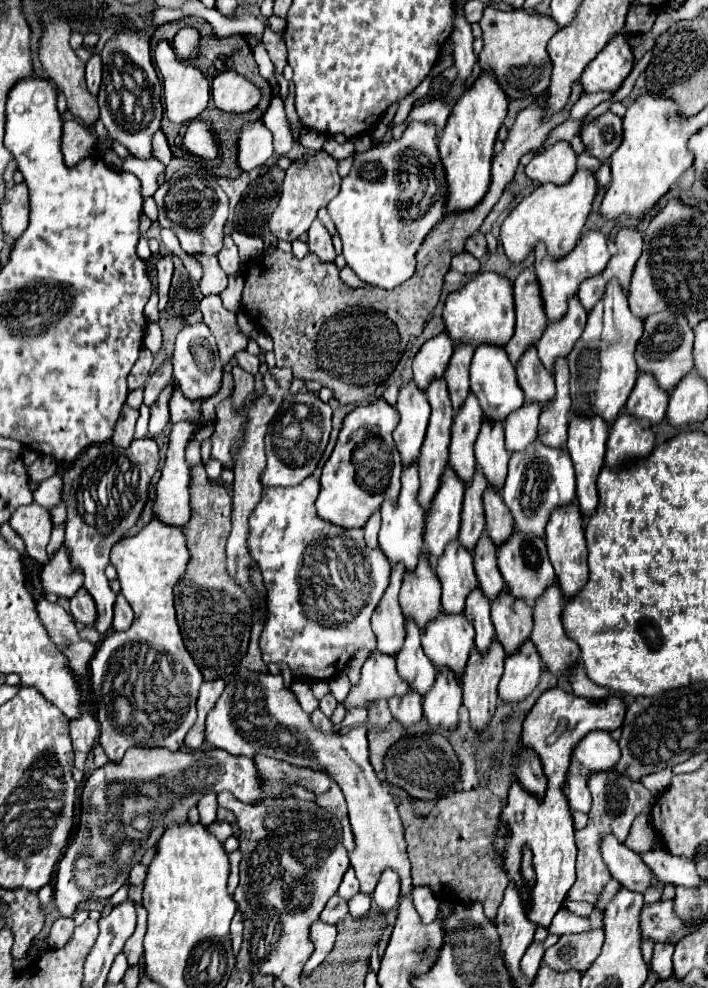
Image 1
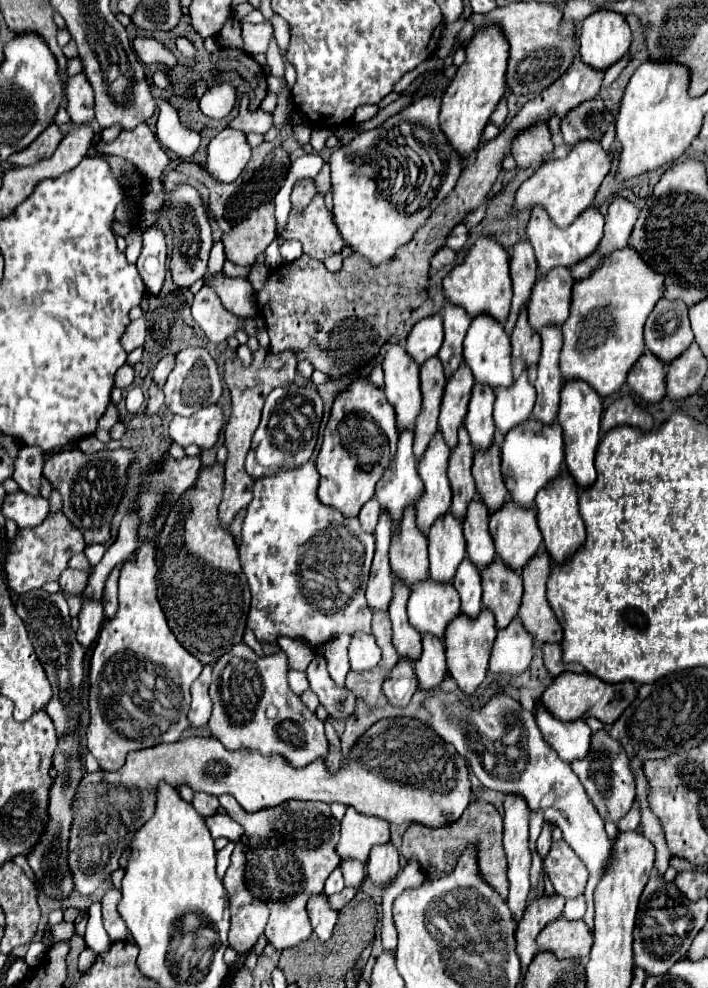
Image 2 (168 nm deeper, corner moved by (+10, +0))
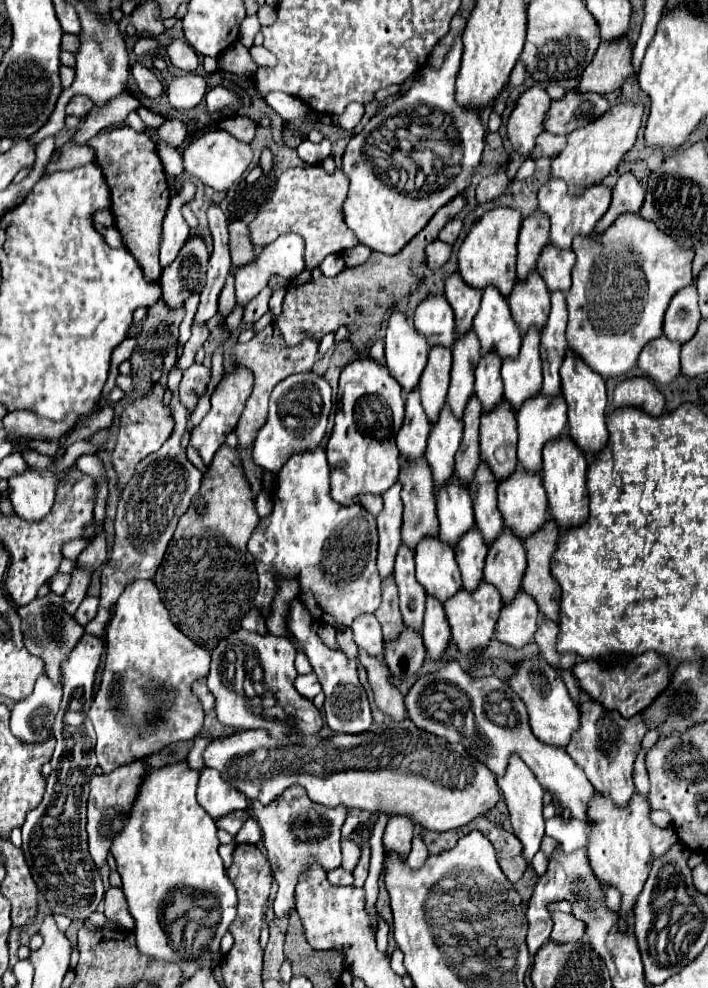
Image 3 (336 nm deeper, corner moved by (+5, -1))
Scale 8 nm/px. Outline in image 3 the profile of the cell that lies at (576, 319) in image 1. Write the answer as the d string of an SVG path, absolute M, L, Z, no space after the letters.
M547 245L539 255L537 273L543 277L549 293L561 291L567 293L571 289L571 269L575 265L575 253L565 249L551 249Z

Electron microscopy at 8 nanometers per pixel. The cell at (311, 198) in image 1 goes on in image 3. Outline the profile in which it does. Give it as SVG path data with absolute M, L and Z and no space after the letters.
M243 221L229 223L229 251L235 267L245 267L257 259L257 253L253 251L249 227Z

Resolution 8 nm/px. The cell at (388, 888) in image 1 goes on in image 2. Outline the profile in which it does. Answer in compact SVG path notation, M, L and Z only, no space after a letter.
M378 844L370 850L366 872L376 884L388 884L400 870L400 854L394 844Z

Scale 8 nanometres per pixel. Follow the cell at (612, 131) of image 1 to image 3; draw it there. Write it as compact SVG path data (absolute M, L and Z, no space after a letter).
M567 91L567 95L561 101L551 101L545 131L553 135L567 135L599 119L609 111L609 107L611 105L603 95Z

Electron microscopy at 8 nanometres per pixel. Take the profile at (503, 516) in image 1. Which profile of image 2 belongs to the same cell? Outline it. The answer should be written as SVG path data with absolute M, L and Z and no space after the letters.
M494 440L494 448L490 448L490 452L474 454L472 474L476 480L478 496L488 506L488 510L496 512L498 508L502 508L502 504L508 500L508 492L506 492L506 486L502 484L500 446L496 440Z

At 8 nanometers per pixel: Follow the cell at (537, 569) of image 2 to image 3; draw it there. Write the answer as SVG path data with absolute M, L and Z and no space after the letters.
M549 519L535 537L525 541L527 549L527 573L523 577L523 591L531 595L539 607L539 613L545 619L559 621L559 605L561 605L561 589L557 581L551 577L551 555L557 549L559 529Z

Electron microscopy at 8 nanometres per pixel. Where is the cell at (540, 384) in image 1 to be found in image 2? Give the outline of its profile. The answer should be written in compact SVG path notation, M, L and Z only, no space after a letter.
M526 308L520 312L512 330L512 358L522 360L524 364L536 364L540 358L540 334L530 328Z

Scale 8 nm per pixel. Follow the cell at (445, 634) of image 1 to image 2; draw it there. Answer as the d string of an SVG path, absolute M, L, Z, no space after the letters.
M422 580L422 584L414 584L410 590L410 600L408 600L408 618L410 624L420 632L420 634L432 634L438 638L444 638L444 630L448 622L458 616L460 612L460 596L452 584L438 584L436 580Z

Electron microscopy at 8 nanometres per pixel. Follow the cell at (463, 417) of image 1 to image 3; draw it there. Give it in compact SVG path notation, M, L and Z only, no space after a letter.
M467 333L463 341L455 341L453 349L453 369L451 369L451 387L447 393L447 405L451 407L457 419L463 417L463 409L473 395L473 373L481 359L479 341L475 341L475 333Z

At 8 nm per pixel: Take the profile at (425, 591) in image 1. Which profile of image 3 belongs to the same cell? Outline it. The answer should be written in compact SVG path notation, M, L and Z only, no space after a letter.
M427 461L419 465L403 465L399 473L403 485L403 527L401 541L409 549L415 549L423 539L439 533L435 515L435 493L431 493L431 473L427 473Z

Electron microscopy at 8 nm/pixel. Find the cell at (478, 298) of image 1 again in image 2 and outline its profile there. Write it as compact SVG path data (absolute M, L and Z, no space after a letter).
M478 238L468 250L464 262L454 266L452 272L444 278L444 296L452 304L462 306L470 316L490 312L496 320L504 320L510 312L510 300L512 300L508 262L510 262L510 256L506 250L502 250L502 244L498 244L498 240Z

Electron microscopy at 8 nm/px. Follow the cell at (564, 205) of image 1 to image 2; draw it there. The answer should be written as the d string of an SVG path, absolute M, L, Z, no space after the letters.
M580 140L574 144L566 158L560 160L548 160L544 162L516 192L516 210L544 206L550 214L552 222L558 228L568 228L576 216L580 216L588 206L592 206L594 196L604 180L604 176L610 172L614 154L610 150L602 148L600 140Z

